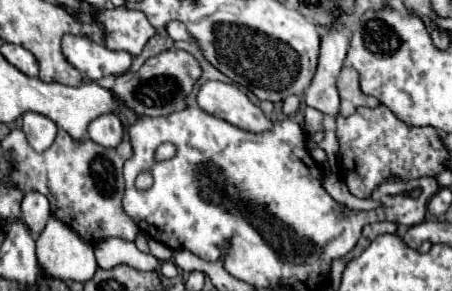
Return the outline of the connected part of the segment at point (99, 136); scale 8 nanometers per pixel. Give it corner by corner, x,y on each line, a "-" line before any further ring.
104,113
88,125
88,137
102,147
116,147
122,141
124,129
114,113

